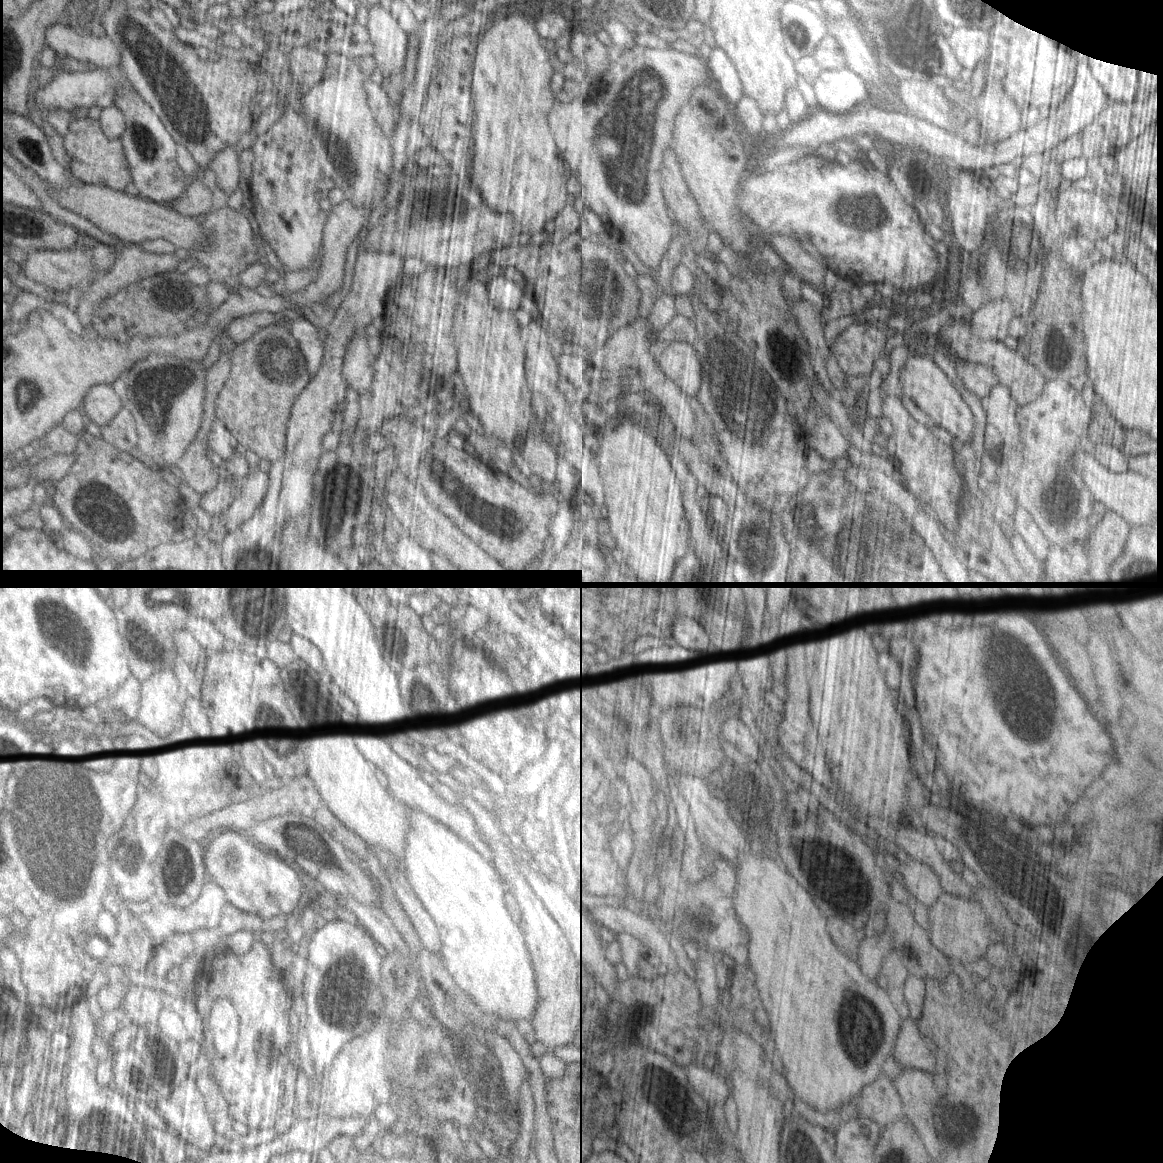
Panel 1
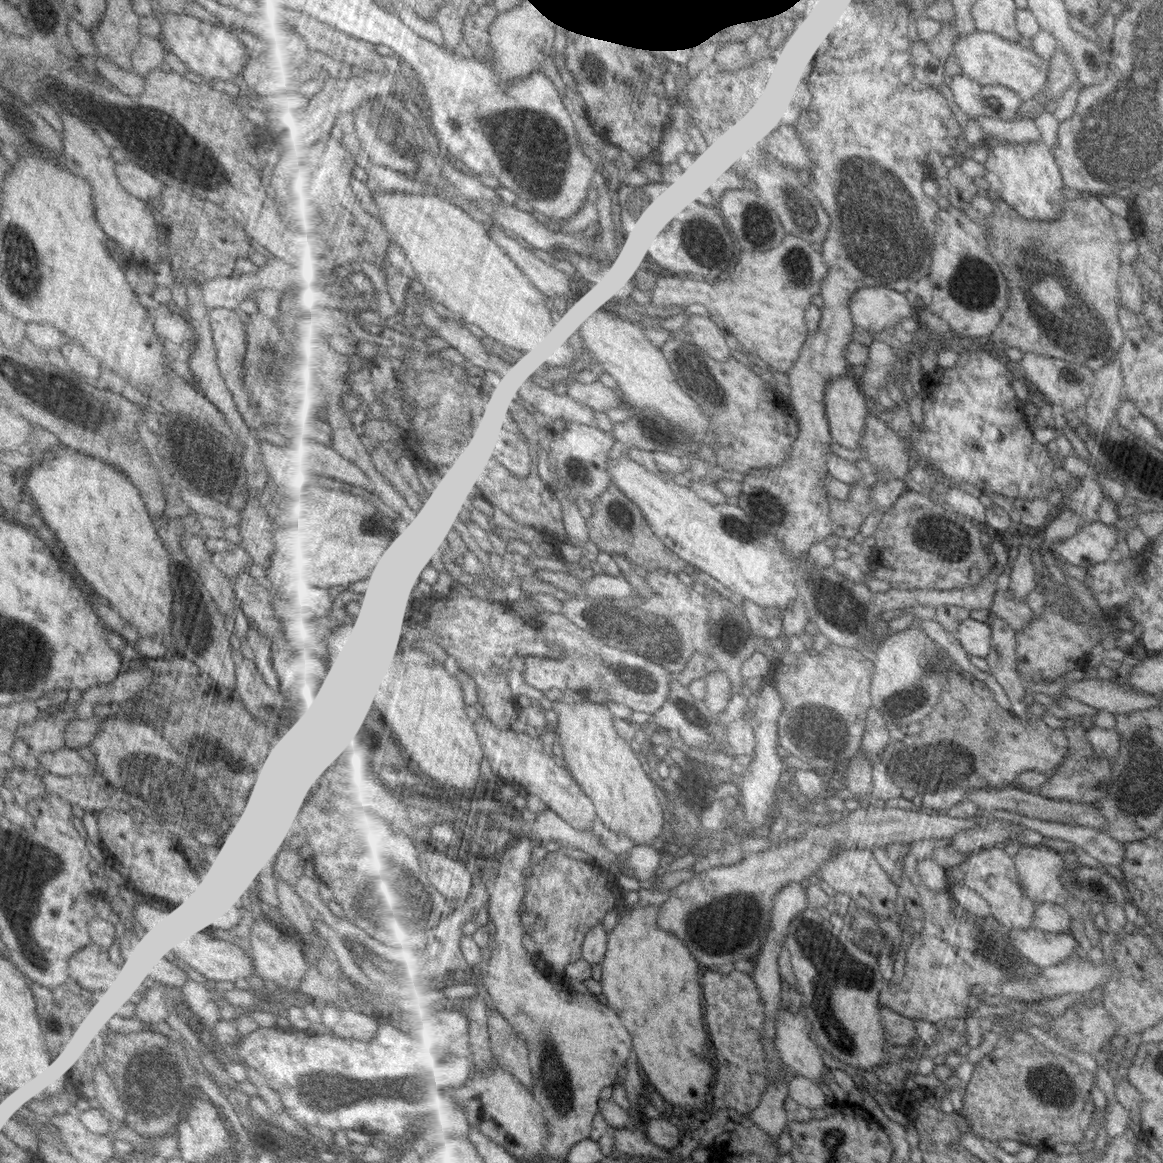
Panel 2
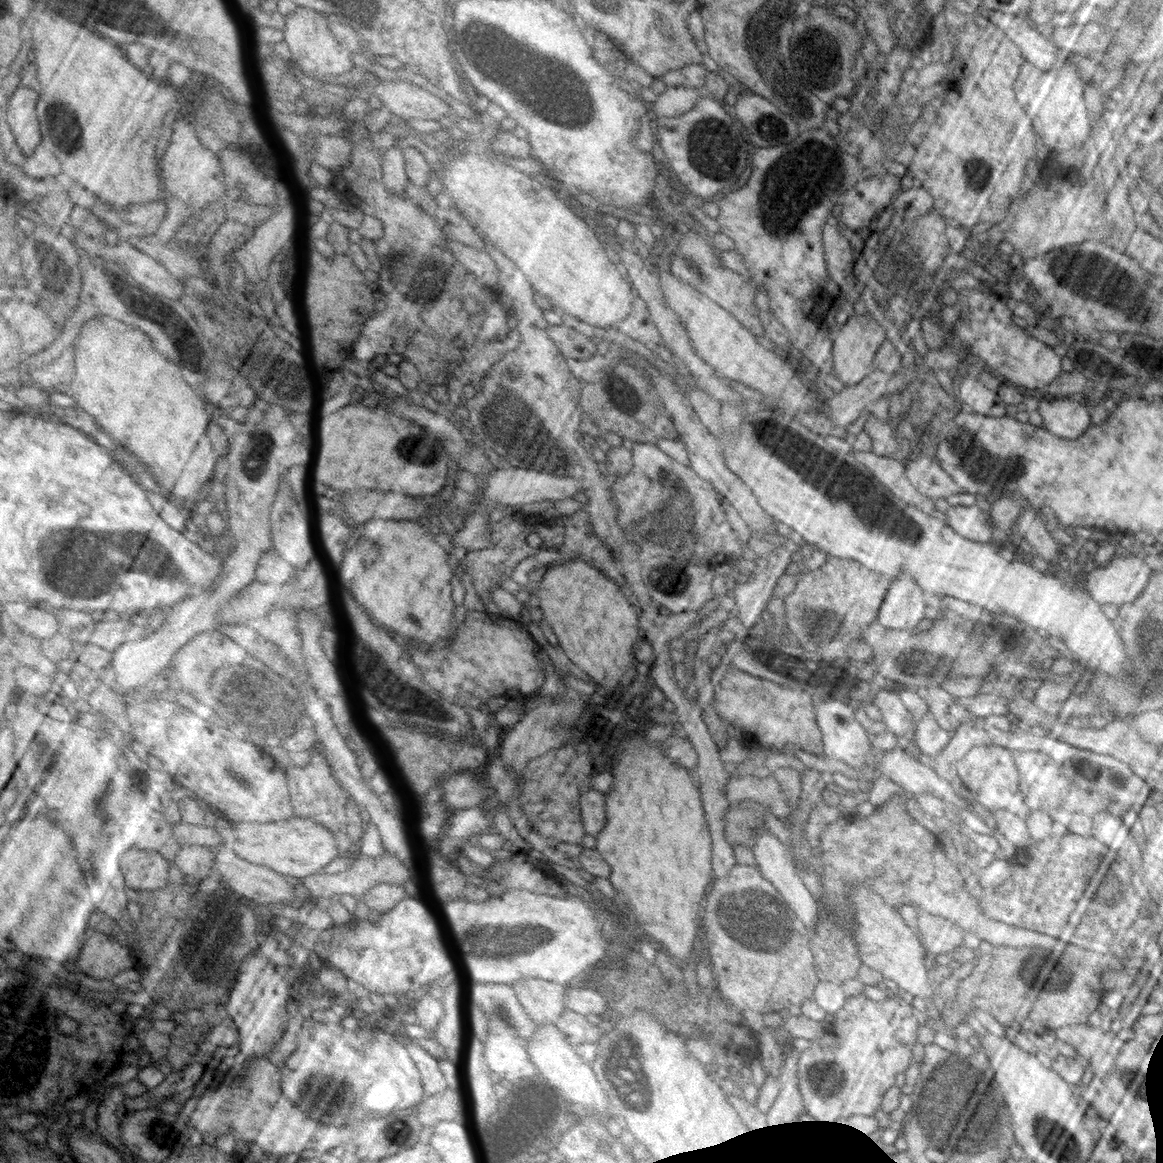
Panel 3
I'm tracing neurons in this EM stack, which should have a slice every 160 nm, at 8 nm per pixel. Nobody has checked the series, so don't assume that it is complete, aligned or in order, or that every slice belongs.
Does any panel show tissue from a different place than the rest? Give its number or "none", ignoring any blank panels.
none

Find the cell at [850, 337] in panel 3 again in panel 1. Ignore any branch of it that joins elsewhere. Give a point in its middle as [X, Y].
[161, 707]

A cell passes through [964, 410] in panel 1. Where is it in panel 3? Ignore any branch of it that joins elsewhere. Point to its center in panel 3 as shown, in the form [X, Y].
[299, 847]

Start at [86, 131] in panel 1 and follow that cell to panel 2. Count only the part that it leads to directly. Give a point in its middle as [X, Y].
[1038, 869]

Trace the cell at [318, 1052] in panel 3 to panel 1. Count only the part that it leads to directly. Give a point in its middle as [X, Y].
[838, 89]

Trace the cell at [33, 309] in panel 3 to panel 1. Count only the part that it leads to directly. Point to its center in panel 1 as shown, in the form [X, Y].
[921, 884]

